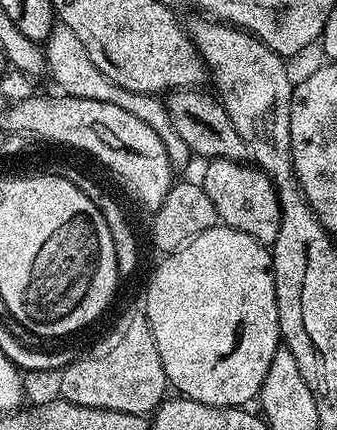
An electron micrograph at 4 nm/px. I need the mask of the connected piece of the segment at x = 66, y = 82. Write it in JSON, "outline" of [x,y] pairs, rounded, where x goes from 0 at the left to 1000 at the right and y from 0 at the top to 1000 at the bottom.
{"outline":[[[160,51],[157,72],[128,107],[139,174],[142,181],[151,179],[169,191],[166,209],[172,214],[237,230],[318,235],[329,244],[353,244],[353,253],[377,253],[377,263],[401,263],[401,272],[412,272],[412,281],[448,291],[448,300],[460,300],[460,309],[472,309],[472,328],[484,328],[484,337],[496,347],[496,365],[513,377],[516,391],[537,393],[537,386],[567,370],[555,328],[543,328],[543,319],[531,319],[531,309],[519,309],[519,300],[507,291],[499,247],[469,223],[415,221],[341,198],[341,188],[320,184],[282,151],[282,142],[270,142],[270,133],[258,133],[258,114],[246,114],[246,95],[234,95],[234,86],[223,86],[223,77],[211,77],[211,67],[199,67],[193,53]]]}

